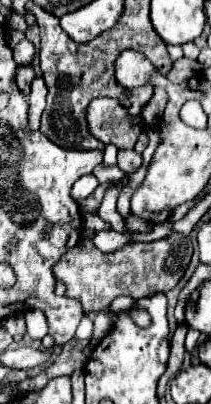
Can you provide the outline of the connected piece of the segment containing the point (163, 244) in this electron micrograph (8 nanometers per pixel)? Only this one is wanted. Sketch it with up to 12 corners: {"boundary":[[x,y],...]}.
{"boundary":[[181,233],[101,253],[81,239],[53,275],[85,313],[167,293],[193,243]]}

